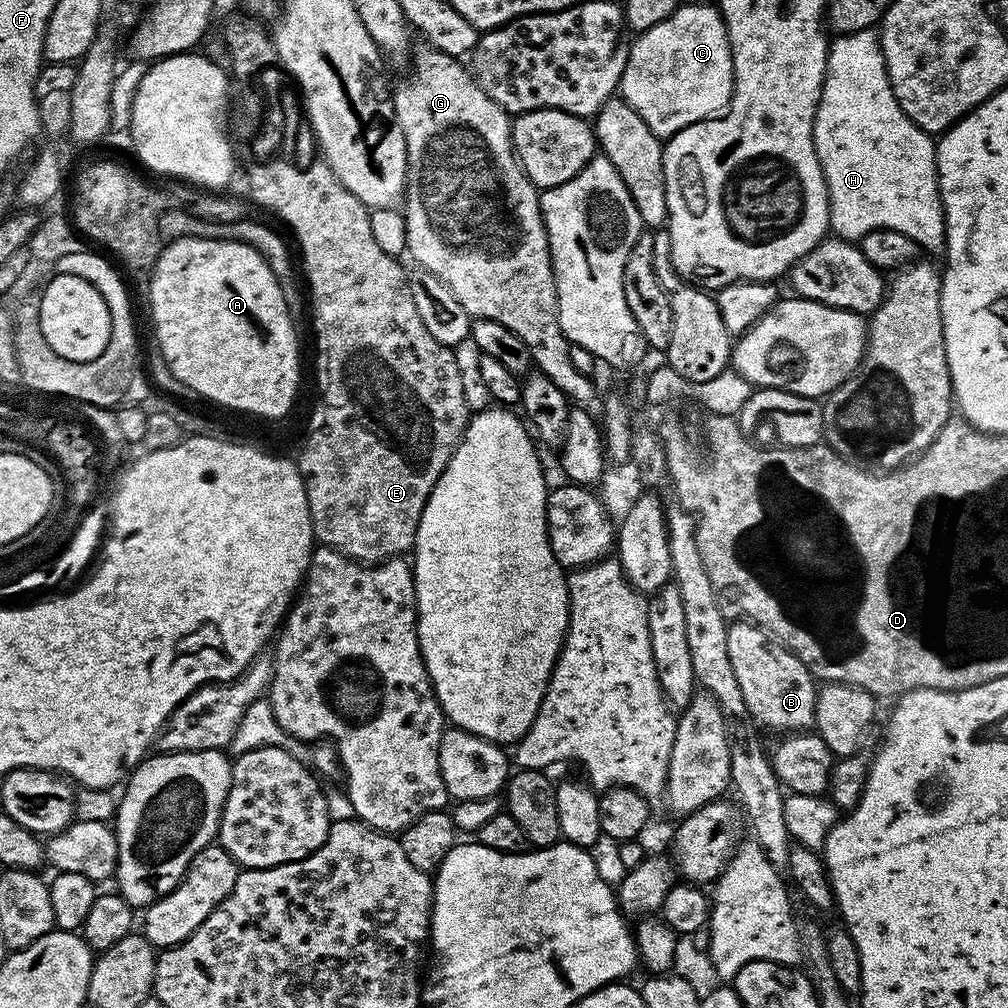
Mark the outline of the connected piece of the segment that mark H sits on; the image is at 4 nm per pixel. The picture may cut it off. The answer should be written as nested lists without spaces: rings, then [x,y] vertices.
[[[872,30],[853,32],[841,35],[831,41],[828,49],[828,70],[824,73],[824,88],[820,91],[820,105],[816,108],[816,118],[812,125],[812,137],[816,143],[816,153],[826,178],[828,187],[828,205],[830,218],[828,219],[831,231],[839,239],[849,242],[859,242],[866,234],[879,228],[889,228],[895,232],[906,234],[915,244],[919,244],[925,253],[943,253],[946,248],[946,229],[944,227],[944,205],[940,203],[940,179],[936,177],[936,144],[933,137],[922,131],[917,124],[909,120],[908,115],[900,108],[892,84],[888,81],[888,69],[884,67],[884,54],[880,50],[877,33]]]

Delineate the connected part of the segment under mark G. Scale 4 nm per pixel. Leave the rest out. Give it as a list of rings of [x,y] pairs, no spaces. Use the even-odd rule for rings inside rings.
[[[423,47],[418,49],[416,53],[414,53],[415,51],[411,53],[411,56],[413,55],[412,73],[409,74],[408,80],[402,81],[400,85],[395,85],[394,88],[396,124],[404,135],[406,158],[408,159],[408,173],[404,179],[404,198],[402,201],[407,255],[412,255],[420,263],[417,265],[423,271],[437,276],[452,291],[454,298],[458,298],[458,302],[462,302],[462,306],[467,310],[469,317],[490,318],[494,322],[502,322],[502,326],[506,326],[506,330],[513,332],[528,347],[531,363],[541,373],[547,375],[549,380],[558,386],[562,394],[567,396],[575,407],[586,410],[591,416],[599,417],[603,413],[605,401],[602,396],[596,393],[591,378],[583,376],[576,369],[576,364],[572,361],[573,349],[570,347],[570,342],[564,337],[564,331],[560,325],[560,312],[556,308],[556,278],[552,271],[552,252],[548,248],[548,231],[544,226],[544,215],[540,209],[540,192],[533,184],[532,179],[521,168],[516,150],[512,147],[512,125],[509,113],[503,112],[481,90],[471,71],[465,65],[463,68],[460,65],[463,63],[457,57],[441,52],[439,48]]]

